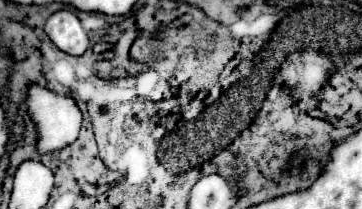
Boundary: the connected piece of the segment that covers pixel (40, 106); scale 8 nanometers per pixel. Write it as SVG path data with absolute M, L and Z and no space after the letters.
M27 84L27 96L25 96L25 106L31 122L35 124L37 130L37 154L51 154L57 150L63 150L71 146L79 138L79 130L83 124L83 114L75 102L75 98L51 92L45 86L39 84Z

